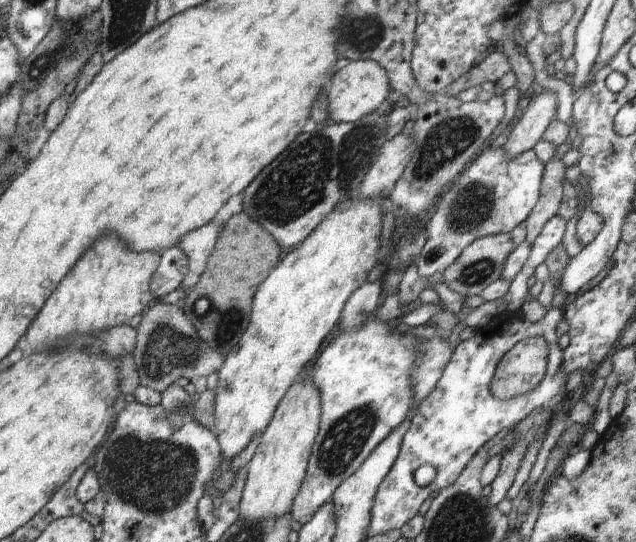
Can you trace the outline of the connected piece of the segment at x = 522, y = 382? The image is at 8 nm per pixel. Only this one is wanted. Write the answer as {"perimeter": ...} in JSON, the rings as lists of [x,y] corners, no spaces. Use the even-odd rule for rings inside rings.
{"perimeter":[[[525,338],[499,361],[491,380],[491,396],[509,400],[529,394],[539,386],[547,370],[548,346],[545,338]]]}

